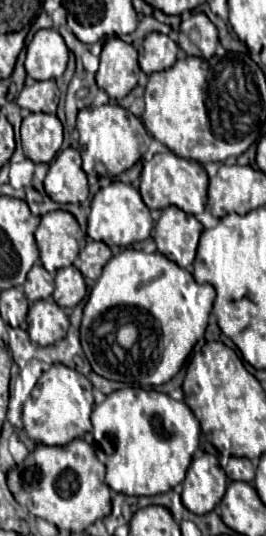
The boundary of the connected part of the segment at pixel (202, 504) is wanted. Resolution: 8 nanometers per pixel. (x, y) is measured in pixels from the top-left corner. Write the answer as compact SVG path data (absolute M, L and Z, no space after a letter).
M203 454L195 458L187 470L181 500L193 514L207 514L221 502L225 488L227 476L217 456Z

